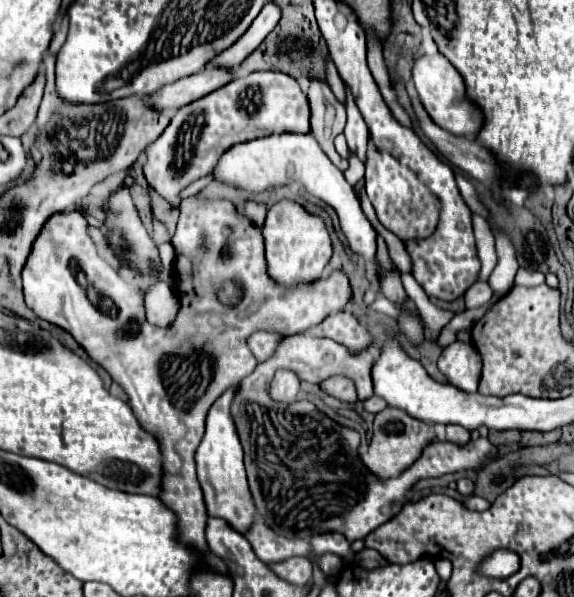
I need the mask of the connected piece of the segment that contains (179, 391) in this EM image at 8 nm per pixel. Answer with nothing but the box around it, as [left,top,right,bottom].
[22,197,350,545]

